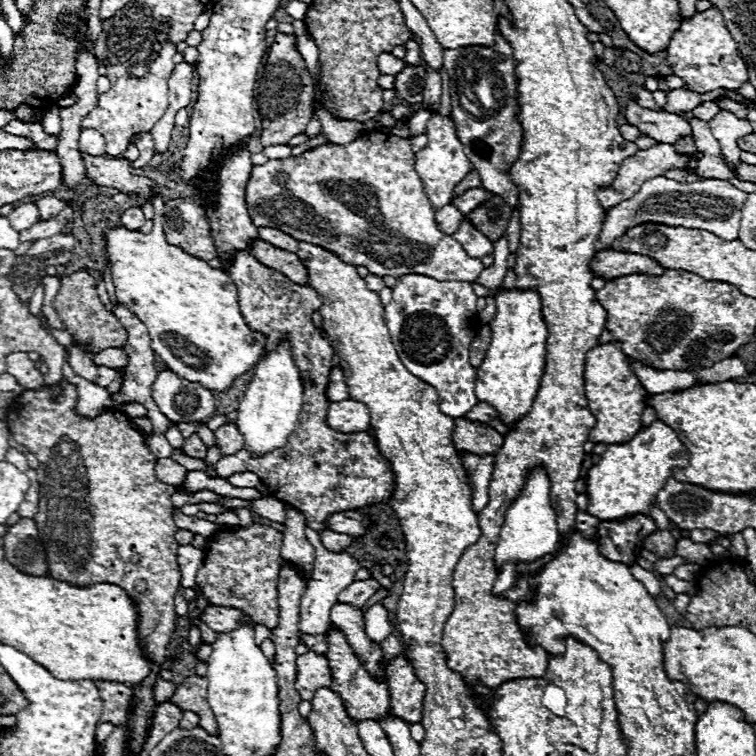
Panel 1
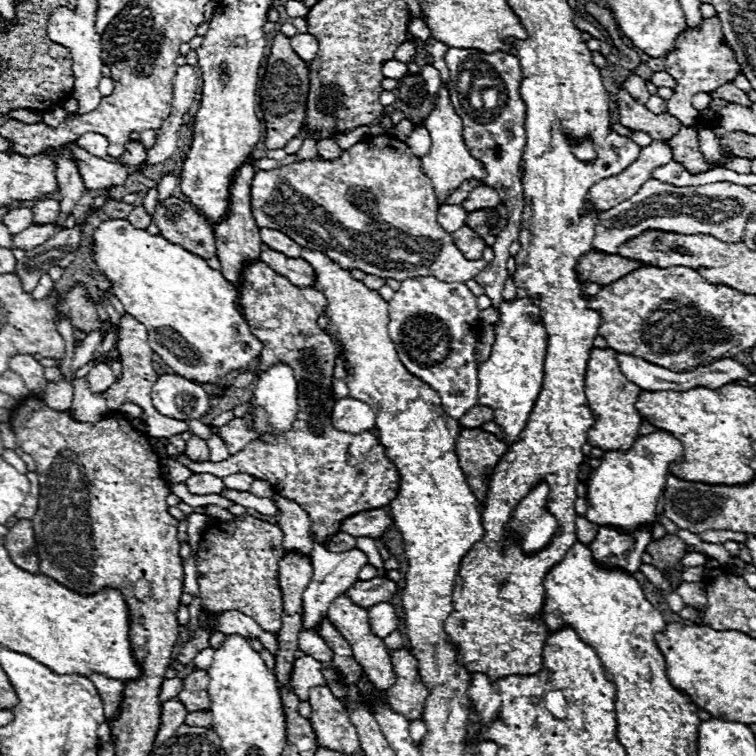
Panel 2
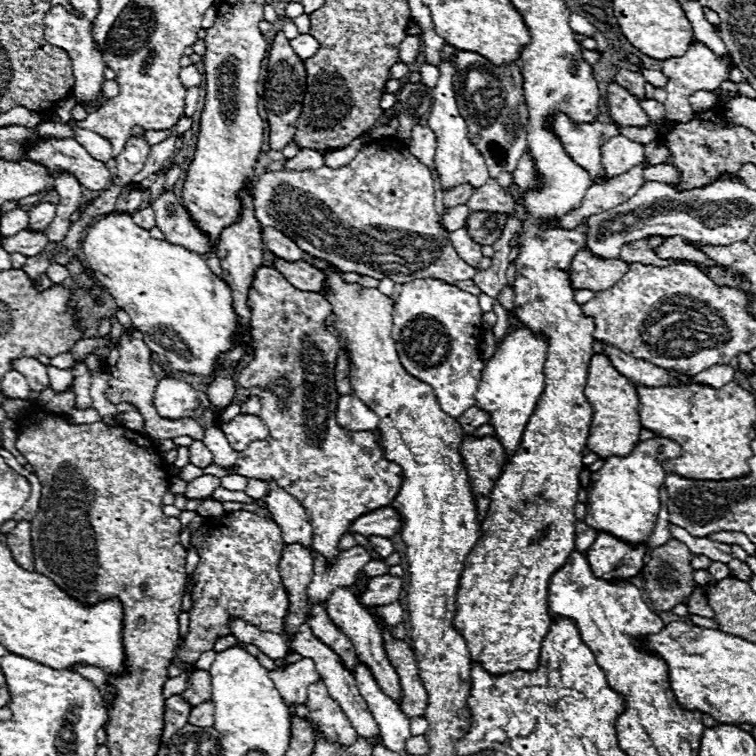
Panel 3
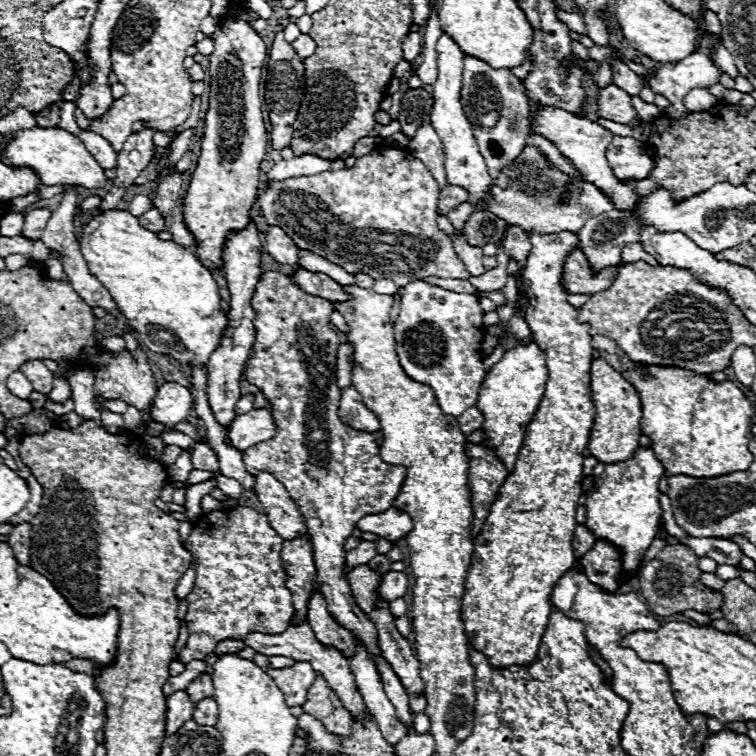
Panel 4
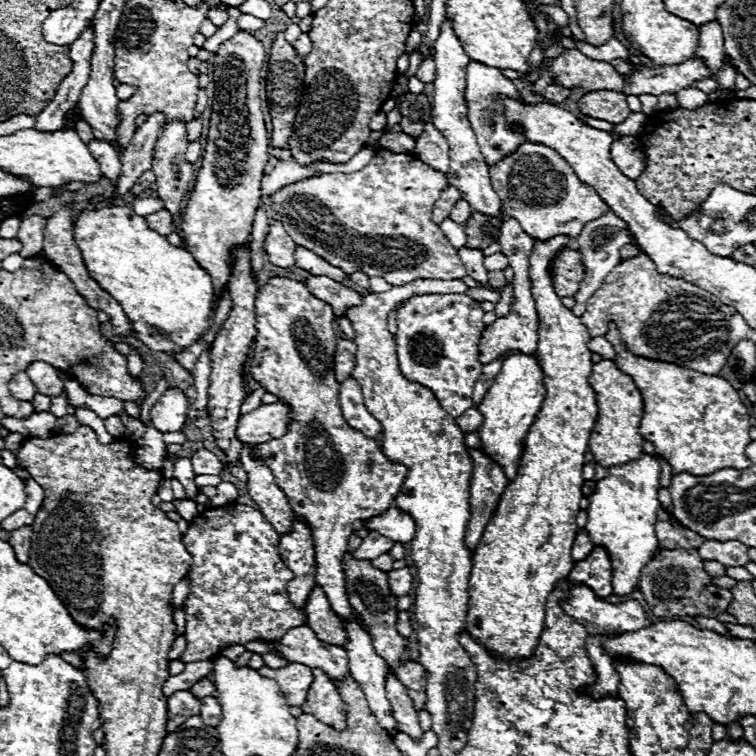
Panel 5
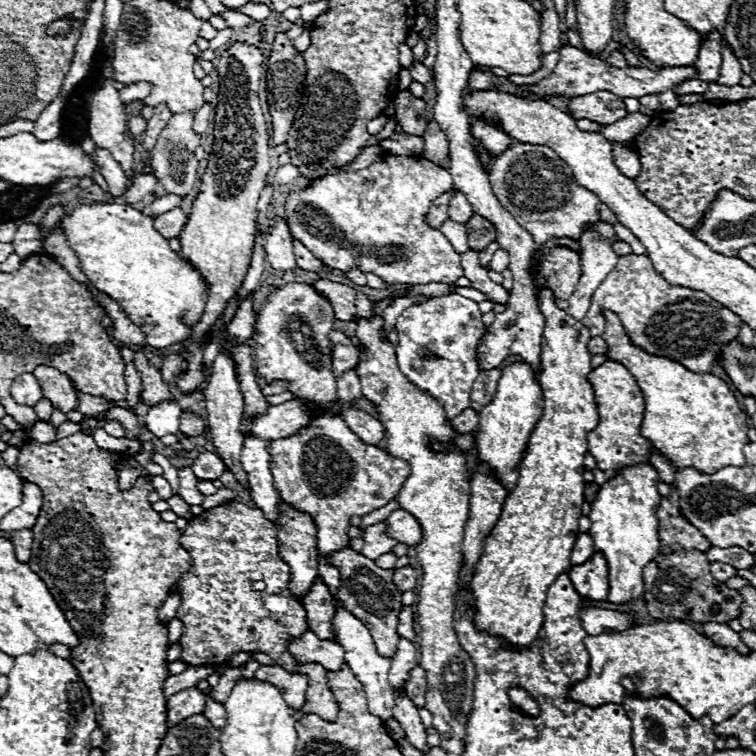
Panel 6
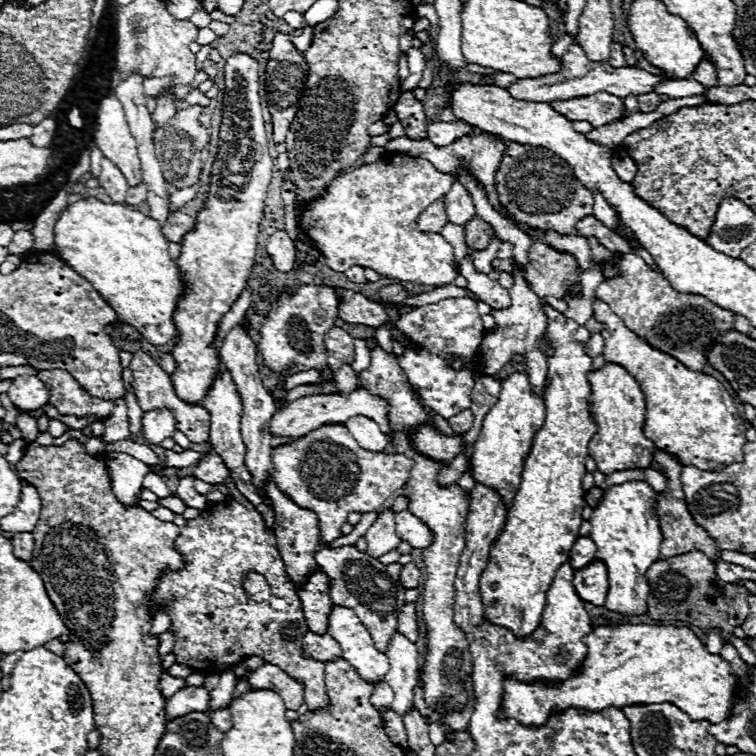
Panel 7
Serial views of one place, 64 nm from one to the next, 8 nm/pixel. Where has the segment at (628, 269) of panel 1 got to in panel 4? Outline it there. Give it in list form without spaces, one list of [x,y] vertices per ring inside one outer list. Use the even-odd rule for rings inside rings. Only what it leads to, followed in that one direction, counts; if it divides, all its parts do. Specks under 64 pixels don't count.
[[[572,252],[572,256],[566,258],[564,268],[564,286],[570,290],[570,294],[594,294],[610,288],[610,282],[614,282],[614,276],[618,274],[620,266],[604,268],[596,276],[592,272],[590,262],[586,260],[584,252]]]

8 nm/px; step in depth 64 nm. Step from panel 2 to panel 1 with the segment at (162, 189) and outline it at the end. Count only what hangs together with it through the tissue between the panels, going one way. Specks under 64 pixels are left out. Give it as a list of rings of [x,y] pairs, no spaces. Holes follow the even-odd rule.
[[[157,194],[157,204],[153,201],[154,217],[153,228],[150,234],[142,234],[138,230],[126,230],[122,226],[114,226],[106,230],[108,240],[108,260],[112,264],[112,280],[116,288],[116,298],[132,312],[136,314],[148,328],[152,350],[166,362],[170,370],[174,370],[178,376],[198,382],[204,388],[226,392],[232,388],[232,382],[246,374],[264,354],[266,336],[262,332],[252,330],[244,316],[238,310],[238,292],[232,282],[232,278],[218,268],[210,268],[208,262],[194,258],[186,254],[182,248],[170,246],[164,240],[164,228],[162,226],[164,216],[164,201]]]

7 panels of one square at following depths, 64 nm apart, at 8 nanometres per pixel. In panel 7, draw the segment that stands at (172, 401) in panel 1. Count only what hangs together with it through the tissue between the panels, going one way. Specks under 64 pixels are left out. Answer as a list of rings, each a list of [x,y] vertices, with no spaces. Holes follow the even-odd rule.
[[[150,410],[142,416],[144,438],[160,444],[164,438],[170,438],[176,432],[176,418],[172,410]]]

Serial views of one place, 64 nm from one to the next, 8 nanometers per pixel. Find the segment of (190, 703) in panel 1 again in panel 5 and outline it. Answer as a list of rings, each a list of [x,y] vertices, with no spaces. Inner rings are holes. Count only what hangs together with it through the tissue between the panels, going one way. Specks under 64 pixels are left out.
[[[202,678],[190,688],[190,692],[194,692],[194,696],[198,696],[198,700],[200,700],[200,698],[206,698],[206,696],[212,696],[216,692],[216,688],[208,678]]]

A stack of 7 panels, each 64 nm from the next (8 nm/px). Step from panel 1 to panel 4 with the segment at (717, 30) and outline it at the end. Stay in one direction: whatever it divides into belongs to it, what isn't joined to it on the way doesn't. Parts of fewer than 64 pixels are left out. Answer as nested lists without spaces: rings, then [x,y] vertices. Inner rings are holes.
[[[696,48],[690,56],[680,62],[668,62],[656,70],[654,78],[644,78],[656,94],[662,94],[670,100],[668,116],[682,118],[688,116],[688,108],[684,106],[684,96],[694,88],[710,88],[720,82],[722,70],[710,58],[706,50]]]

